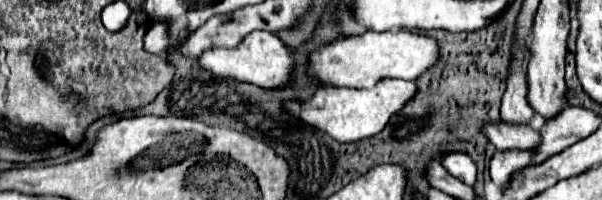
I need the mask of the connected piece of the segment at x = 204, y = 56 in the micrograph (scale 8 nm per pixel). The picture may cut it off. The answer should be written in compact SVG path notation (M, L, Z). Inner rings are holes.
M253 31L251 35L245 35L235 47L211 47L197 57L197 63L201 65L201 69L213 73L215 77L237 79L265 89L283 87L289 81L293 69L291 51L269 31Z

